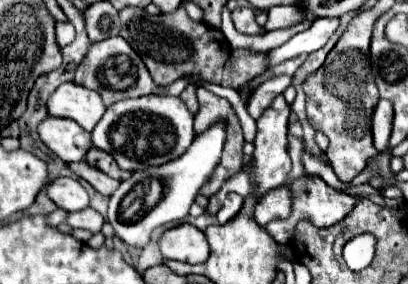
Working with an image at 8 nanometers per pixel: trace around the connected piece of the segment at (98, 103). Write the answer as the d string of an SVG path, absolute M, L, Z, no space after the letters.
M62 83L48 99L48 115L72 119L88 133L92 133L104 111L100 95L76 83Z

